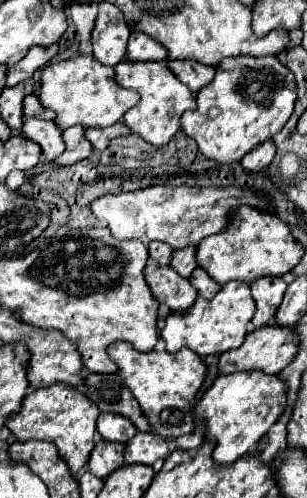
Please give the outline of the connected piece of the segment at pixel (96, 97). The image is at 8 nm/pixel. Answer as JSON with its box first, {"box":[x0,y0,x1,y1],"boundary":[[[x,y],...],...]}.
{"box":[40,55,138,129],"boundary":[[[78,55],[68,61],[60,61],[56,65],[48,65],[42,69],[40,81],[40,103],[44,109],[56,111],[56,125],[60,129],[72,125],[84,127],[110,127],[122,119],[122,115],[138,103],[138,93],[124,89],[114,79],[114,69],[102,65],[92,55]]]}

